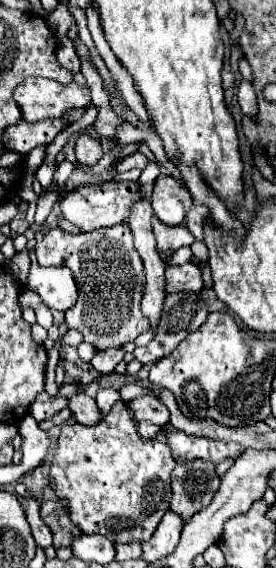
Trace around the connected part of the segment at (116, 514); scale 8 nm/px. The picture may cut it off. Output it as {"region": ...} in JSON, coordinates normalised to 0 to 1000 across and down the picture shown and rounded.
{"region":[[[428,706],[348,755],[283,745],[225,752],[210,790],[188,801],[181,843],[196,843],[196,868],[246,882],[261,917],[304,938],[362,938],[406,956],[522,956],[565,935],[580,910],[616,896],[616,833],[638,822],[616,787],[580,773],[514,773],[464,727],[457,710]]]}

